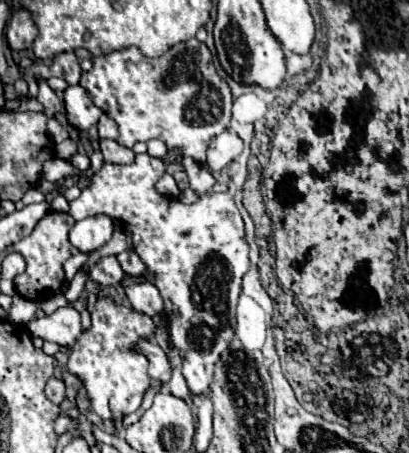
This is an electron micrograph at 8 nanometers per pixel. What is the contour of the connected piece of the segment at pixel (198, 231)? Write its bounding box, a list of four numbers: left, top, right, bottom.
[69,151,249,397]

